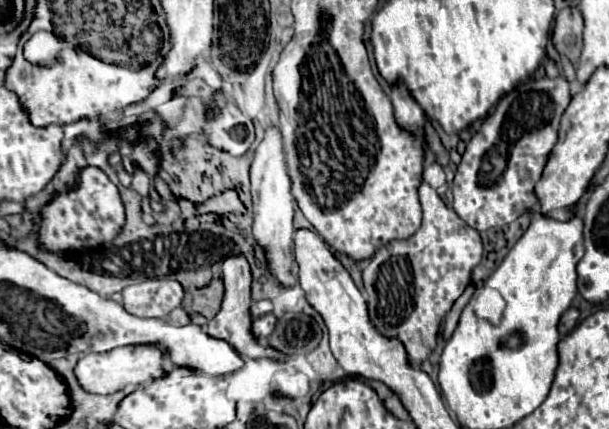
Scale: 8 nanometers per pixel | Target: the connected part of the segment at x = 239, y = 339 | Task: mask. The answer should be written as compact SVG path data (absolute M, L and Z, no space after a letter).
M232 254L232 256L226 258L226 264L222 264L222 280L224 280L226 296L224 296L220 312L208 322L206 334L212 336L212 338L226 340L242 356L248 356L248 358L276 358L278 352L274 352L274 348L264 346L258 340L254 340L254 334L250 332L250 324L252 324L252 316L250 316L252 272L250 272L250 264L244 258L244 254Z

